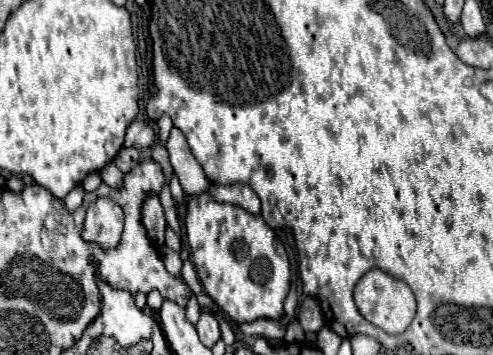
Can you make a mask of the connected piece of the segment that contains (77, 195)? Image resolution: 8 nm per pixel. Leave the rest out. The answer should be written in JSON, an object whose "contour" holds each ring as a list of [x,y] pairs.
{"contour":[[[79,185],[79,187],[75,187],[67,197],[65,197],[65,207],[69,209],[69,211],[75,211],[79,205],[81,205],[81,201],[83,201],[83,195],[85,195],[85,191],[83,191],[83,187]]]}

